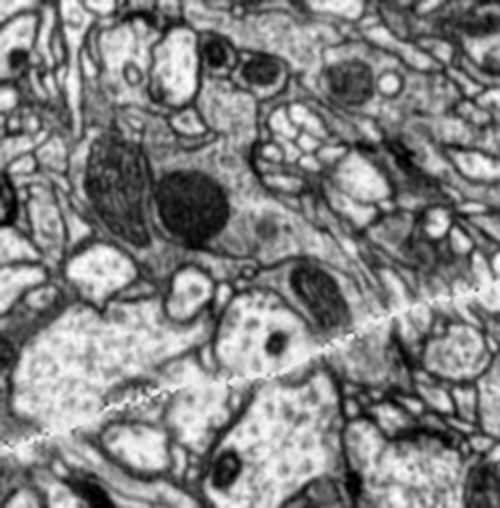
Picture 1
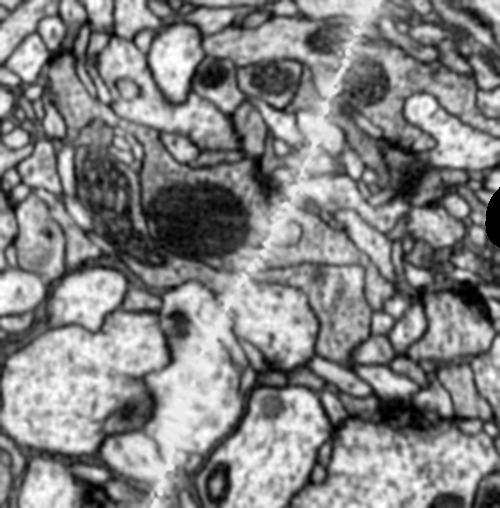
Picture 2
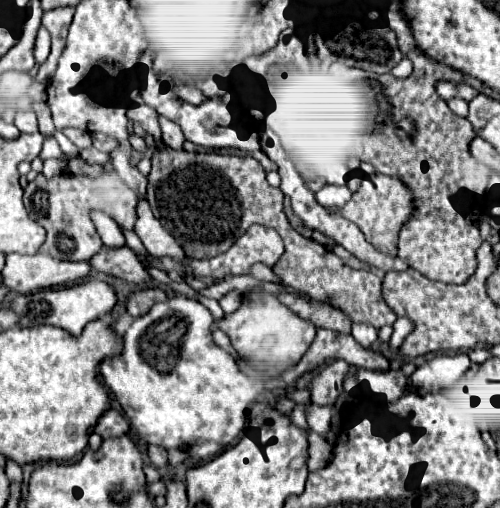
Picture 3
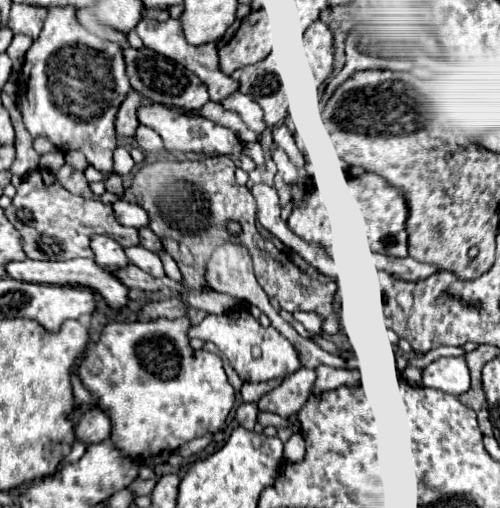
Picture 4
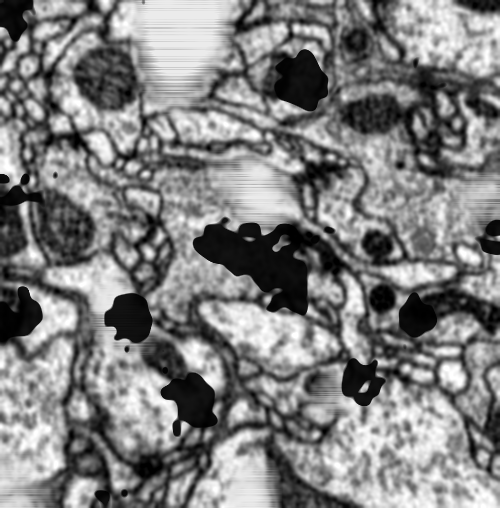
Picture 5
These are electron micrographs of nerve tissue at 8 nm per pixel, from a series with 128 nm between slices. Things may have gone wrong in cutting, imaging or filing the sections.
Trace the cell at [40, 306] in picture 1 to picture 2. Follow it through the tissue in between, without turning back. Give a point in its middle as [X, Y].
[13, 325]

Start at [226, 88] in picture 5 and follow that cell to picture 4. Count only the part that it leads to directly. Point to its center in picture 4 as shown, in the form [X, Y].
[251, 114]

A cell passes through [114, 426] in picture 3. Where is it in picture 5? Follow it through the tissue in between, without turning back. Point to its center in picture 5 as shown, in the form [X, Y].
[77, 407]

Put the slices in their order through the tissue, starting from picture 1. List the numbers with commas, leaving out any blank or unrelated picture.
1, 2, 3, 4, 5

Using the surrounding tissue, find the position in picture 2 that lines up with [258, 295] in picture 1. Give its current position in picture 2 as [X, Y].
[265, 288]

